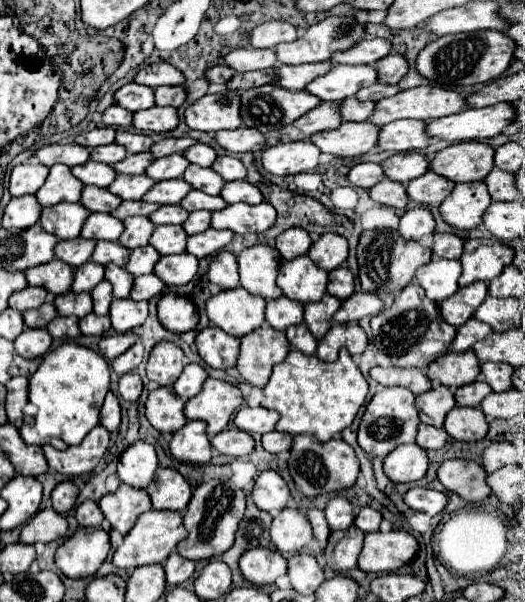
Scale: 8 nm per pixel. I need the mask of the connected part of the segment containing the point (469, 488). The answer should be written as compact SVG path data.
M449 459L439 467L437 477L445 489L457 493L467 503L483 501L491 493L491 487L485 483L487 473L475 461Z

